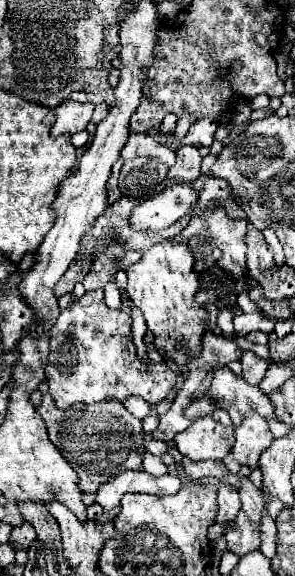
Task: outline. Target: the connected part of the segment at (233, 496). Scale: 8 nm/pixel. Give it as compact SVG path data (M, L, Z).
M218 485L218 515L216 515L216 523L230 523L236 519L240 511L240 497L234 489L230 489L228 485Z

